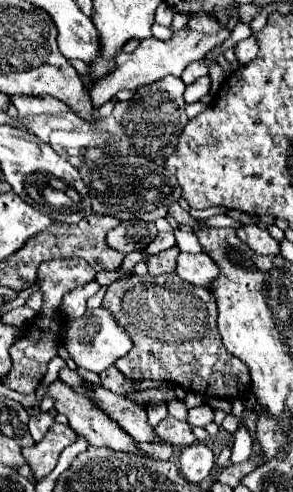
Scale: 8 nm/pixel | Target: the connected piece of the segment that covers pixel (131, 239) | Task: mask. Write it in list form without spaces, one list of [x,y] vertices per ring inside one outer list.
[[[120,221],[120,225],[106,235],[106,245],[128,255],[132,251],[142,251],[156,233],[158,229],[152,221]]]

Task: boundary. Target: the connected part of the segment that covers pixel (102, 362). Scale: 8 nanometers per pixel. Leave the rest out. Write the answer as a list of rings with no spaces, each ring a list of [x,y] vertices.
[[[102,307],[84,313],[84,317],[68,321],[64,325],[62,331],[62,341],[66,351],[70,353],[70,357],[74,359],[78,369],[88,369],[94,373],[102,373],[104,369],[108,369],[110,365],[114,365],[114,361],[122,355],[126,355],[130,351],[130,337],[126,337],[126,331],[118,327],[118,323],[112,319],[112,315],[108,311],[104,311]]]

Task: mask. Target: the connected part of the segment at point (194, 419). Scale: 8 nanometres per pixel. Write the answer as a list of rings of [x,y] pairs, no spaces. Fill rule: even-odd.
[[[200,405],[194,409],[188,409],[188,423],[192,427],[206,427],[214,419],[214,413],[208,405]]]

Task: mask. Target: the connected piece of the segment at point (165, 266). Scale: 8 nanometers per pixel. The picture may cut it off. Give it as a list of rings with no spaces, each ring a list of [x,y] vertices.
[[[172,247],[168,251],[162,251],[160,255],[154,255],[148,259],[148,273],[150,275],[164,275],[164,273],[172,273],[174,265],[176,265],[176,257],[178,257],[180,249]]]

